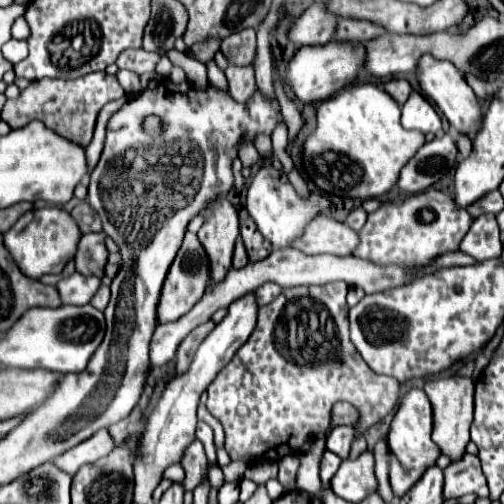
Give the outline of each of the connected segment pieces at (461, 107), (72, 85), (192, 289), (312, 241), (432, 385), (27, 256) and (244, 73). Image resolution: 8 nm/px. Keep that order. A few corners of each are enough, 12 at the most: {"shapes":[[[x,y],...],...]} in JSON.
{"shapes":[[[418,60],[420,90],[454,130],[480,122],[478,98],[452,62]],[[114,76],[42,78],[8,100],[2,120],[44,122],[86,148],[98,112],[124,96]],[[186,232],[168,270],[158,322],[174,322],[210,286],[210,260]],[[328,216],[314,218],[292,248],[352,254],[358,234]],[[466,376],[424,384],[434,410],[432,440],[462,458],[474,414]],[[56,206],[24,214],[4,246],[38,280],[60,274],[80,230]],[[228,66],[230,96],[246,104],[256,92],[254,70]]]}

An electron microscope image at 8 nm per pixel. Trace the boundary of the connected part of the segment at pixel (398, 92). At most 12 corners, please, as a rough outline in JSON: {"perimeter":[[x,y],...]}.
{"perimeter":[[390,80],[384,90],[404,106],[412,88],[406,80]]}

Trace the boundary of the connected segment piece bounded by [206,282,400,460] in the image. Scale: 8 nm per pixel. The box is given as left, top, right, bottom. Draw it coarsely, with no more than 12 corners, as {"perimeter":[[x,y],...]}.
{"perimeter":[[346,282],[296,286],[208,386],[232,460],[278,460],[400,382],[352,346]]}

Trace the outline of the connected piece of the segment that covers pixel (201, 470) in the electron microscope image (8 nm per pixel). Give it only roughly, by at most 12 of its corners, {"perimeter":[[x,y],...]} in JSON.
{"perimeter":[[194,440],[180,460],[184,490],[194,490],[206,474],[206,454]]}

